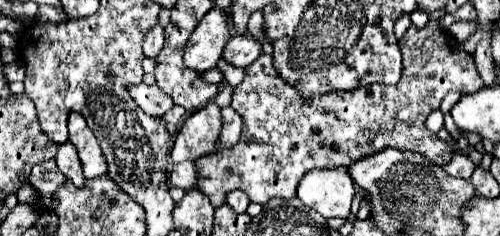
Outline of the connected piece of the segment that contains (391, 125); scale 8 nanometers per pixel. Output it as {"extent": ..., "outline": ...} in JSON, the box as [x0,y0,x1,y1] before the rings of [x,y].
{"extent":[196,19,484,207],"outline":[[[430,19],[424,29],[416,29],[414,25],[410,25],[410,29],[400,39],[400,51],[402,51],[404,71],[414,71],[414,75],[404,73],[398,85],[392,87],[375,83],[360,87],[356,91],[344,91],[344,93],[338,91],[314,99],[304,99],[296,95],[296,89],[288,87],[288,83],[284,83],[280,75],[276,75],[276,69],[272,67],[272,57],[262,53],[252,65],[246,67],[244,81],[234,89],[232,95],[232,109],[242,117],[242,137],[230,149],[196,159],[196,169],[200,175],[198,189],[208,195],[214,207],[224,205],[226,195],[232,189],[242,189],[250,201],[262,205],[268,203],[272,197],[282,197],[282,199],[296,197],[296,187],[300,179],[312,169],[350,167],[350,163],[388,147],[418,151],[440,167],[444,167],[444,163],[450,163],[454,149],[446,141],[440,141],[436,133],[426,129],[424,125],[426,117],[432,113],[432,109],[440,107],[442,97],[448,91],[474,93],[484,87],[484,81],[478,75],[472,55],[468,55],[460,47],[460,43],[440,27],[436,19]]]}

